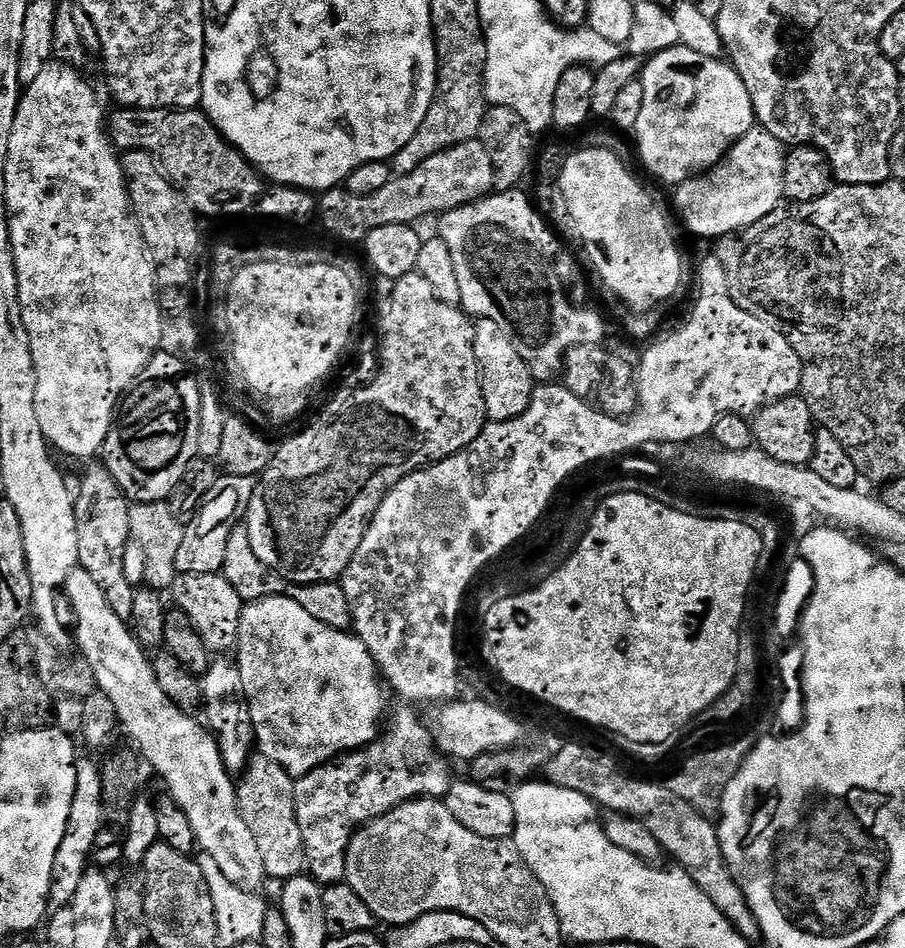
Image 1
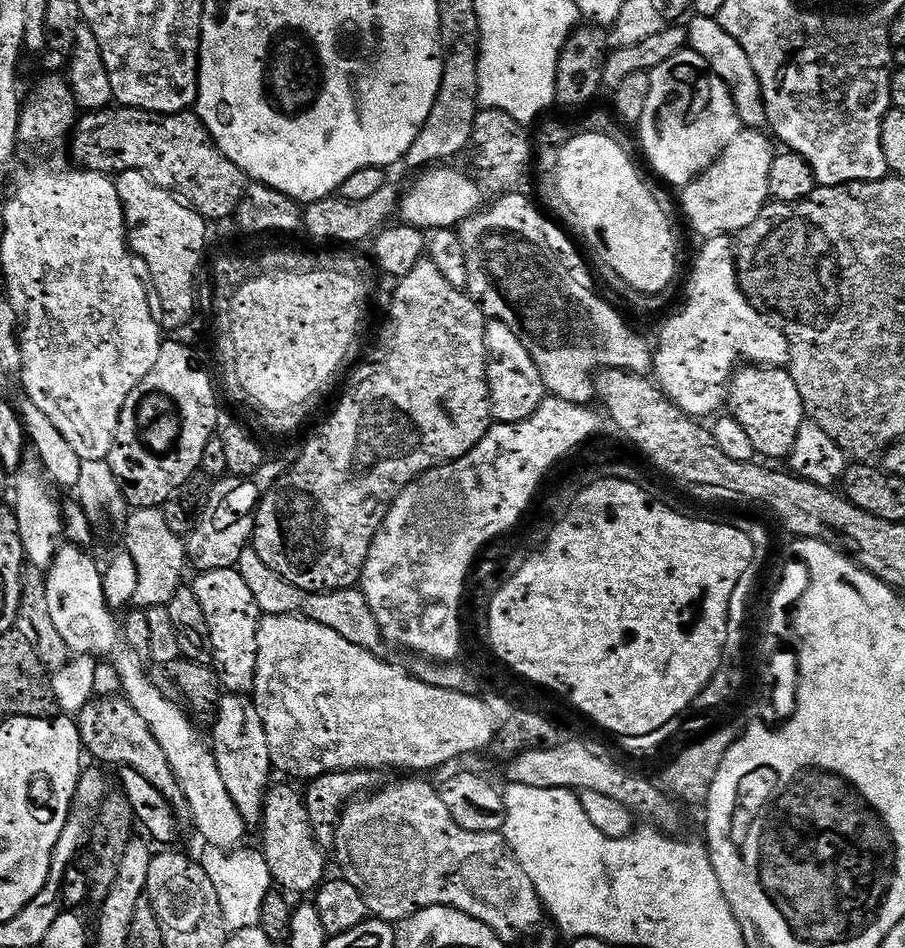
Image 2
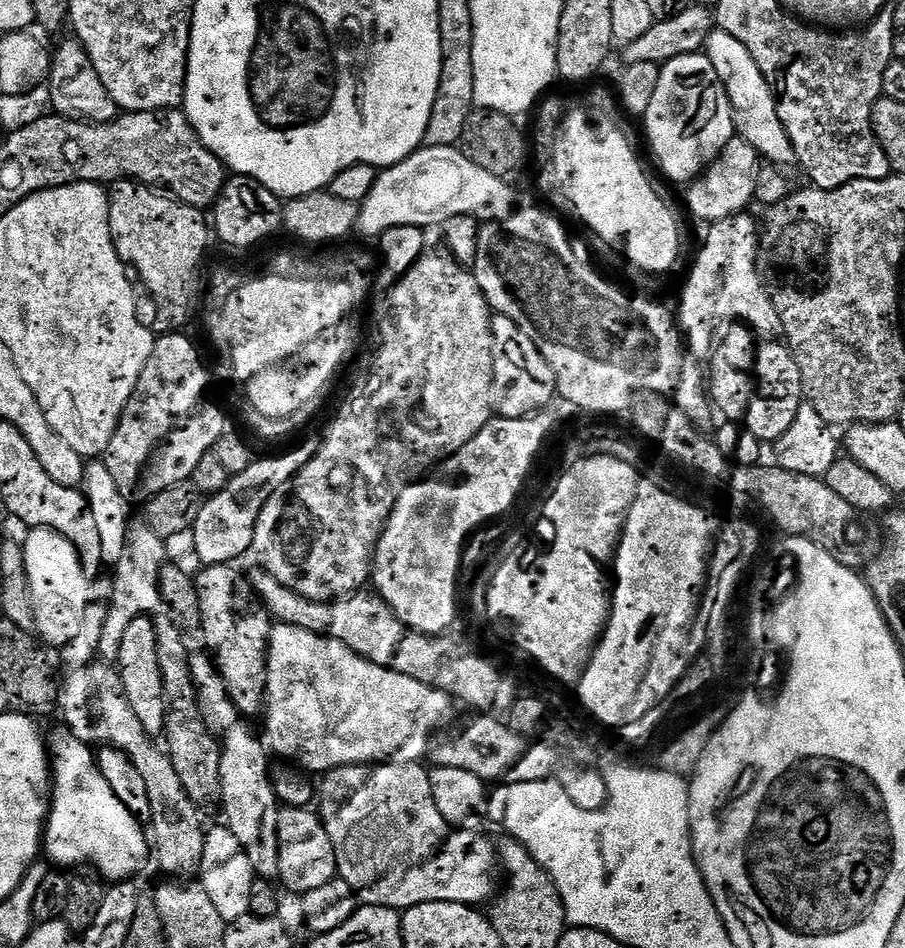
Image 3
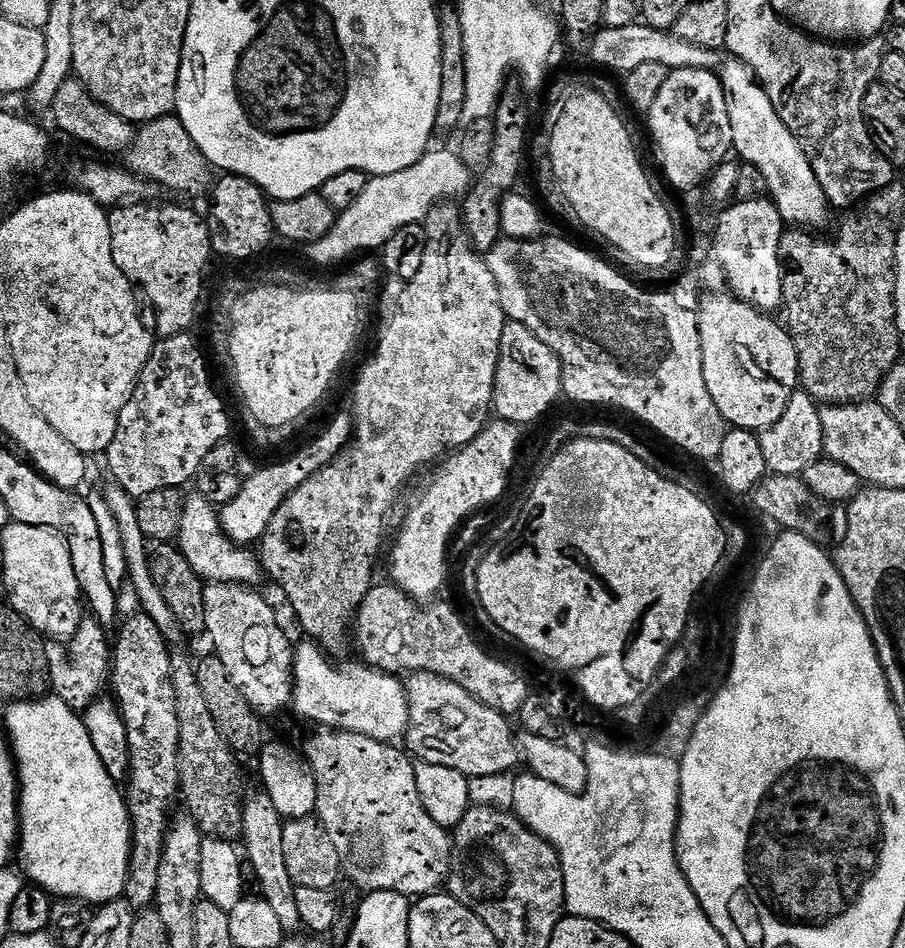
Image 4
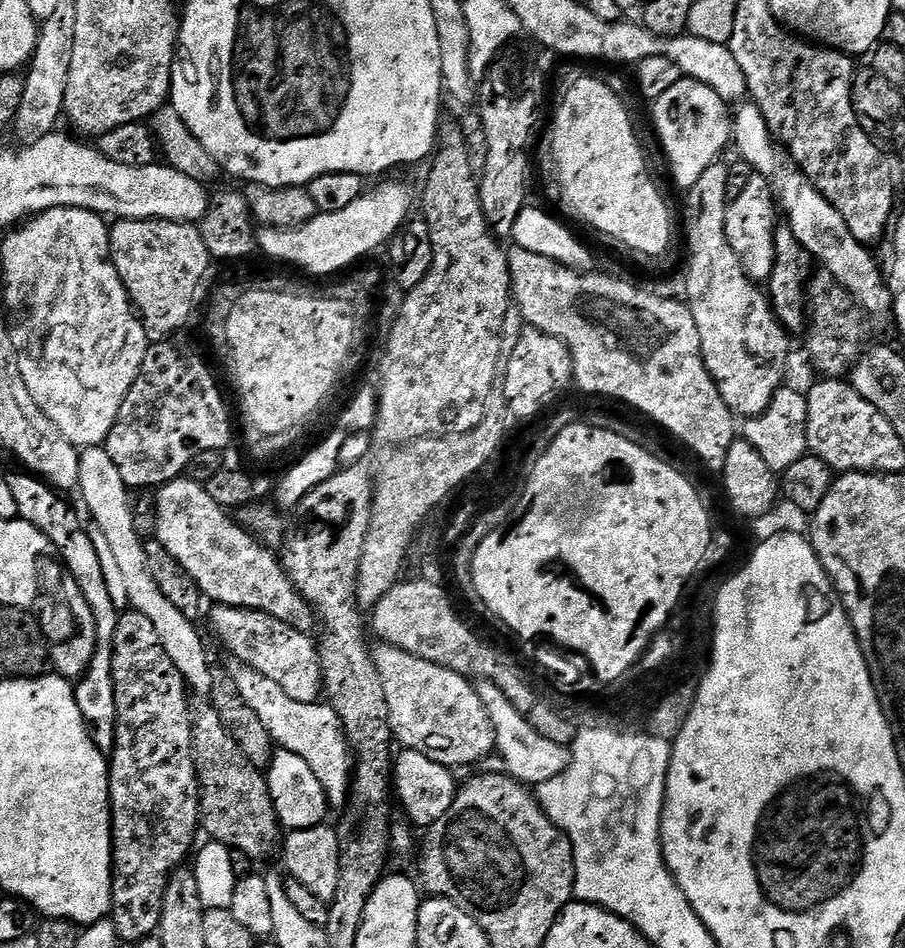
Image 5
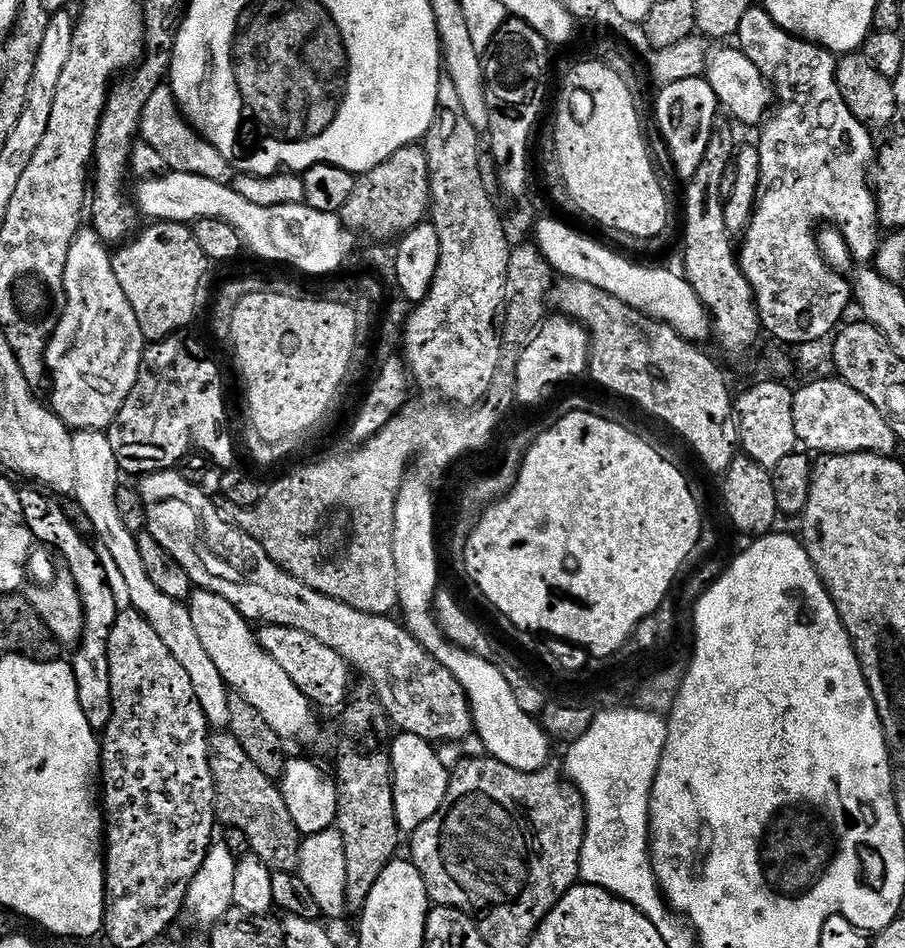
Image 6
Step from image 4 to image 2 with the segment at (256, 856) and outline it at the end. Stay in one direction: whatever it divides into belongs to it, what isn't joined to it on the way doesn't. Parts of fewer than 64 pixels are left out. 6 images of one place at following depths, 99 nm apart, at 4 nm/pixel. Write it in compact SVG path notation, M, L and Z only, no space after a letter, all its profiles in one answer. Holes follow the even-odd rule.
M224 694L216 706L216 714L210 725L212 740L210 736L210 747L213 756L216 757L218 774L225 783L226 791L229 793L240 816L242 816L247 827L257 827L264 812L264 798L270 786L274 769L270 758L270 746L266 742L266 726L262 726L262 718L256 709L256 701L248 694Z

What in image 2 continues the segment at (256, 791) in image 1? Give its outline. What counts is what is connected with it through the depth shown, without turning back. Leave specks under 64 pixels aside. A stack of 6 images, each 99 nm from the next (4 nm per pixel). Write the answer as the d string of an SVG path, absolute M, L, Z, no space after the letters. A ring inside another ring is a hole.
M273 783L268 788L264 798L264 812L258 825L260 836L264 839L262 851L270 866L272 883L285 893L308 892L315 893L324 883L325 851L316 841L316 830L313 828L308 811L304 805L304 797L295 792L288 784Z

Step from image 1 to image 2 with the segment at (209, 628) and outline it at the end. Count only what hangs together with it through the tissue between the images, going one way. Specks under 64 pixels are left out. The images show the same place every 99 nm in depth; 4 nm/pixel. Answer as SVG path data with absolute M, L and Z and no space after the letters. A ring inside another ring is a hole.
M235 568L210 570L199 573L197 580L190 584L194 598L202 606L202 614L206 616L206 626L210 628L212 643L212 664L222 677L222 688L228 694L248 694L252 691L256 677L256 630L240 628L236 632L236 596L250 597L246 582Z

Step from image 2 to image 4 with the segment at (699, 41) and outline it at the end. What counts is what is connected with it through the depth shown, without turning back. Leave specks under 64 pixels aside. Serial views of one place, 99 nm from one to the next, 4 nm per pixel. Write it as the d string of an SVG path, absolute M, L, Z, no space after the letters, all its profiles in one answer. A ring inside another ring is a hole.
M728 58L728 61L723 64L724 61L719 65L718 75L720 85L724 87L724 97L730 114L732 147L735 155L740 155L739 159L743 163L753 164L758 166L758 170L762 170L762 178L766 178L766 186L768 187L767 195L772 203L776 205L776 209L780 212L785 225L803 226L808 230L820 230L820 227L828 220L830 205L818 178L814 178L814 170L810 166L798 138L794 138L794 134L790 134L786 122L782 122L778 110L774 106L774 102L770 102L768 91L756 79L756 73L748 65L735 58Z

